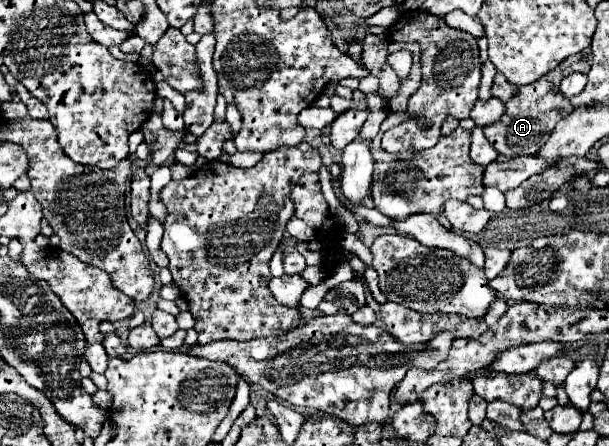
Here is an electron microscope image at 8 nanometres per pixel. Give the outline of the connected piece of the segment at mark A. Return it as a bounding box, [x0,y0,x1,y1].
[485,48,591,156]

